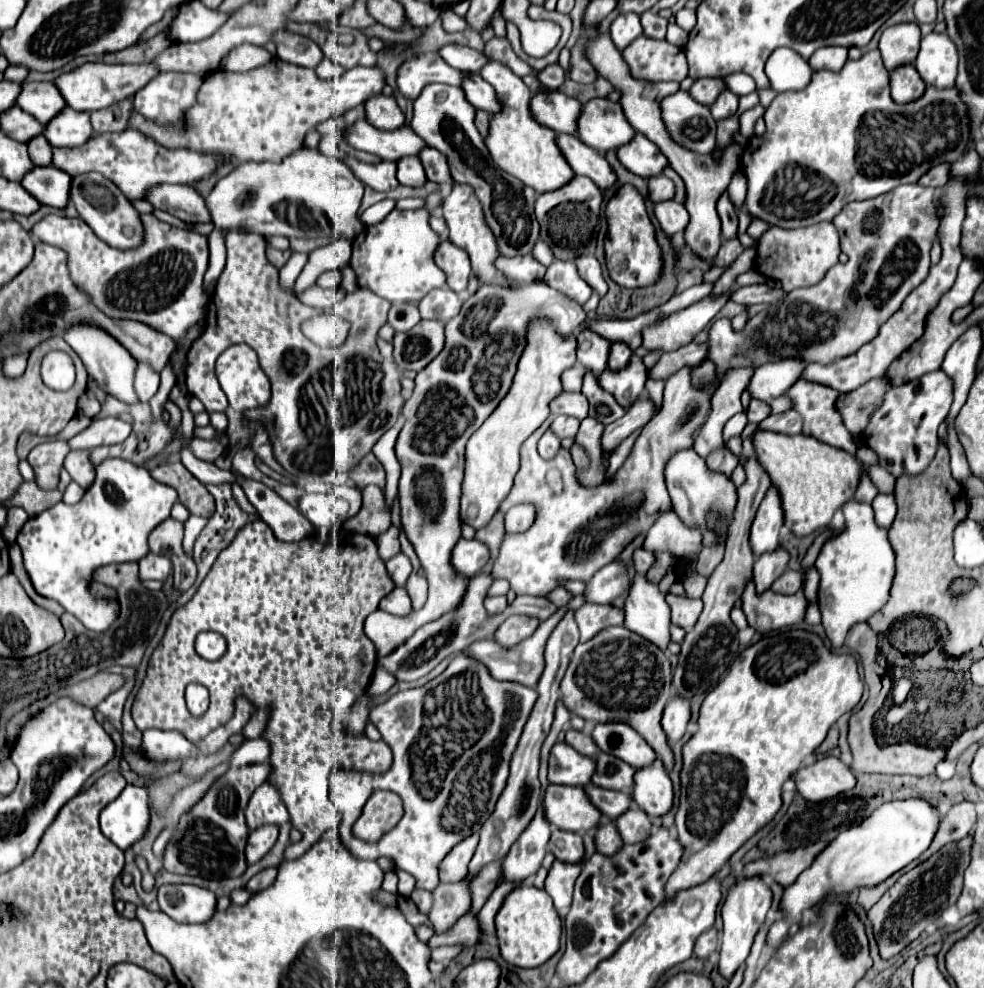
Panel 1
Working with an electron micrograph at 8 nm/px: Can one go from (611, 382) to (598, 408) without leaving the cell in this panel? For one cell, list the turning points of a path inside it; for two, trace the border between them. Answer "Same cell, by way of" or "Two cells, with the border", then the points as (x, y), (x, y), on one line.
Two cells, with the border (597, 376), (599, 387), (607, 391), (607, 393), (611, 393), (617, 400), (617, 403), (626, 410)

